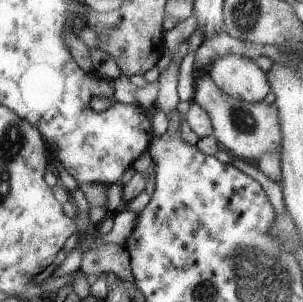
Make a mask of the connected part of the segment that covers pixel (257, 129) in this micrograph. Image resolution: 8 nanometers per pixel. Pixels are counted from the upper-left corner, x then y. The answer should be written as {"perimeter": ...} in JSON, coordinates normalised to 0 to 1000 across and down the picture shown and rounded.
{"perimeter":[[[680,228],[644,232],[644,305],[637,331],[647,348],[690,381],[700,411],[700,447],[716,457],[726,480],[739,480],[749,500],[789,530],[815,533],[848,550],[855,520],[878,503],[924,500],[934,467],[927,401],[921,401],[914,354],[881,348],[875,338],[825,341],[769,325],[739,308]]]}

